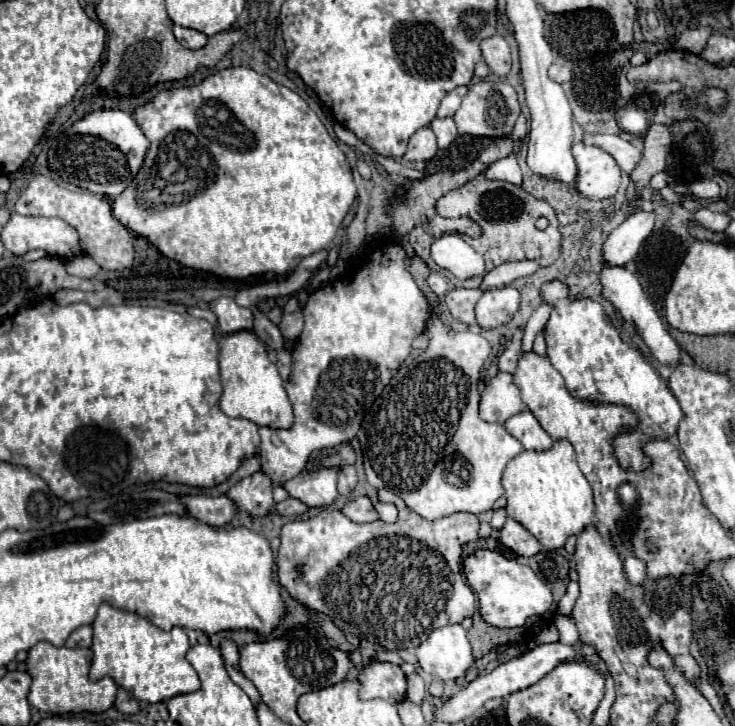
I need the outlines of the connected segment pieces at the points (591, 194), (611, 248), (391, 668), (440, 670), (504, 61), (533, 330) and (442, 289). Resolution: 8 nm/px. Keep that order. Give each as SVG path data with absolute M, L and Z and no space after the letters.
M576 142L572 146L572 154L578 164L578 180L574 186L578 192L592 200L604 200L616 194L622 174L616 160L608 152L584 142Z
M636 212L628 216L606 238L602 248L604 262L614 266L628 264L638 254L642 242L654 230L654 224L656 224L656 212Z
M372 662L358 672L358 680L362 682L360 698L364 700L382 698L392 704L400 704L406 696L406 676L400 666L388 662Z
M446 624L432 630L426 642L416 650L416 656L424 672L444 682L464 678L466 670L474 664L472 648L462 624Z
M500 34L482 40L482 58L496 76L506 76L510 72L512 66L510 46Z
M544 302L544 304L540 304L540 308L530 316L530 320L528 320L528 324L526 324L526 330L524 330L524 338L522 338L522 348L524 348L524 350L530 350L530 348L532 348L536 334L544 328L546 320L550 318L550 314L552 314L552 306L548 306L548 302Z
M432 272L426 282L428 282L428 288L430 288L432 292L436 292L438 296L444 296L444 294L447 294L449 291L446 290L446 288L448 288L448 278L442 276L442 274L438 274L438 272Z

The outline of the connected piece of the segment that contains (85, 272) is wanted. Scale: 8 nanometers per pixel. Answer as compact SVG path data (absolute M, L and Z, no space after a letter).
M76 254L66 262L66 270L70 274L80 274L80 276L94 276L98 274L98 264L88 256L88 254Z

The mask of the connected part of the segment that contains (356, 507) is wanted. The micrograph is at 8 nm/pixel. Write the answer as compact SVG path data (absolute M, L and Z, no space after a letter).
M358 496L358 498L350 500L342 508L342 514L348 516L352 522L374 522L374 520L378 520L378 514L372 508L372 502L368 496Z

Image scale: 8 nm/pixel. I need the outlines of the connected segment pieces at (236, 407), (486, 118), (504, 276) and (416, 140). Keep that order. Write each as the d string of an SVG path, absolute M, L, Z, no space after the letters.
M242 330L236 334L222 336L218 346L220 378L224 388L220 396L220 410L232 418L246 418L256 426L268 426L274 430L290 428L294 424L294 414L284 388L284 380L280 378L276 364L270 362L266 346L258 340L258 336L248 330Z
M476 82L466 98L462 100L460 108L454 114L454 122L458 126L458 134L470 136L488 136L488 138L508 138L512 128L520 116L520 104L516 98L516 90L508 82Z
M508 262L508 264L500 264L494 270L486 272L480 284L480 290L492 290L492 288L504 288L510 282L514 282L516 278L528 276L532 272L536 272L540 266L536 262Z
M426 126L426 128L420 128L412 134L412 138L408 142L408 152L404 154L404 158L406 160L430 160L436 154L436 150L438 150L436 136Z

